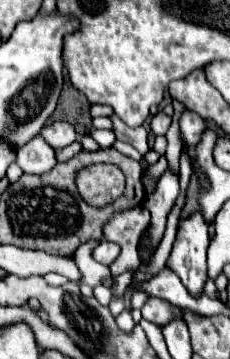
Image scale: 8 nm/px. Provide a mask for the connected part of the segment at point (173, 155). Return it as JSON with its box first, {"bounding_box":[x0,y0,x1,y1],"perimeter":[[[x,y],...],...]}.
{"bounding_box":[165,102,181,174],"perimeter":[[[173,102],[173,106],[175,106],[175,116],[173,116],[173,126],[169,128],[169,132],[167,132],[167,154],[165,154],[165,158],[167,158],[167,164],[169,164],[169,168],[173,168],[173,172],[177,172],[179,174],[179,156],[181,156],[181,140],[179,140],[179,124],[177,124],[177,120],[179,120],[179,110],[181,110],[181,104],[179,102]]]}

